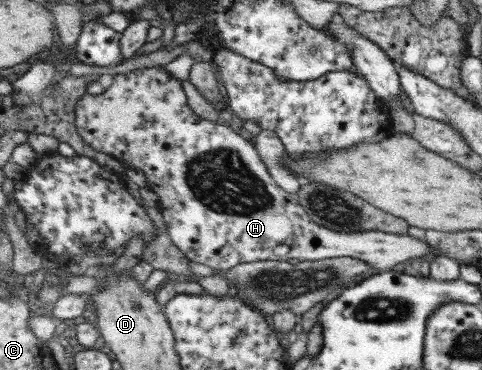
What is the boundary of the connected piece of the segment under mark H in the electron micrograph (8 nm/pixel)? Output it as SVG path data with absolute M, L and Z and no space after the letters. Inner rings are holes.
M164 67L136 69L130 73L116 74L113 76L112 84L102 94L91 95L84 93L77 100L75 106L75 126L78 135L83 138L86 144L92 146L93 149L112 155L116 160L126 164L128 167L144 172L147 187L155 191L156 196L159 198L158 206L160 210L163 210L163 220L168 228L167 231L171 236L171 241L186 255L189 262L193 261L194 263L208 266L214 270L228 270L238 264L257 262L260 260L288 261L290 258L297 258L298 261L308 261L349 256L350 258L362 260L368 263L368 265L372 265L374 269L380 270L380 273L383 273L390 271L398 263L421 258L429 252L434 252L437 256L442 255L435 246L429 246L426 241L420 241L420 239L410 237L407 234L392 234L377 230L343 233L330 230L328 227L320 226L312 222L312 219L307 215L307 211L300 206L300 203L290 197L289 192L286 192L275 183L275 180L268 172L267 166L260 158L254 144L244 139L244 136L236 134L227 124L216 124L216 122L209 122L208 120L199 118L188 105L186 94L182 89L182 85L180 85L180 80L172 77Z

